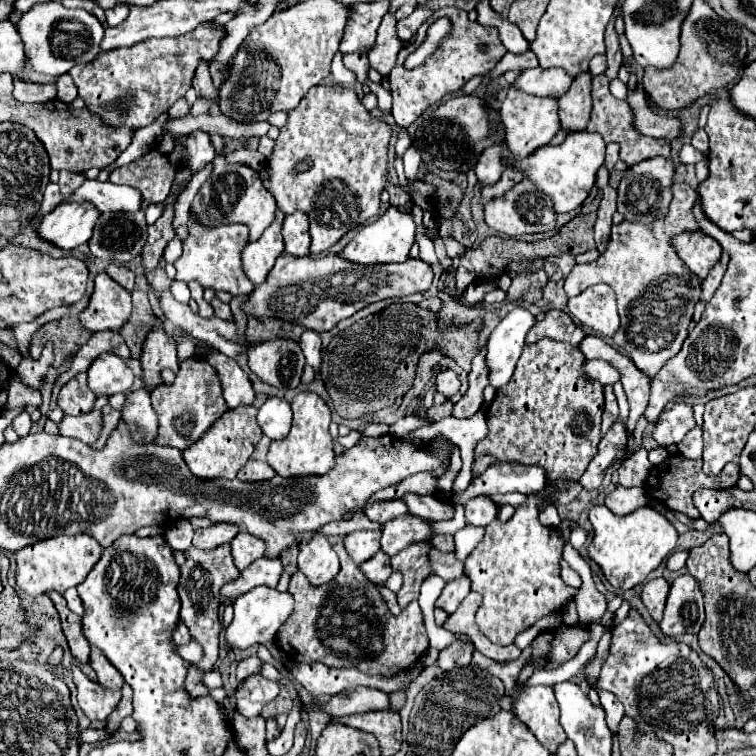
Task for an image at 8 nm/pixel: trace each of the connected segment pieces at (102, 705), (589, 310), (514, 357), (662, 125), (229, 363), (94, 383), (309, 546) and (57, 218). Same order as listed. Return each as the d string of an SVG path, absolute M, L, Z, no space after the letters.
M72 663L72 679L78 689L78 705L84 715L94 721L104 721L114 711L120 701L120 691L110 691L94 681L90 681L74 663Z
M604 283L588 287L580 295L570 297L568 309L582 325L592 327L594 331L606 337L612 337L620 327L620 315L614 291Z
M514 307L490 333L486 343L486 367L488 381L496 389L504 387L516 367L522 353L526 333L536 323L536 317L522 307Z
M636 85L634 91L628 89L626 103L632 107L632 111L634 111L634 127L642 135L648 135L648 137L654 137L654 139L662 137L662 139L674 141L684 133L680 119L670 117L670 115L656 115L652 109L648 109L648 105L644 101L642 85Z
M210 353L206 361L216 369L220 377L222 397L230 409L240 405L250 405L254 401L254 389L248 381L246 373L236 365L234 359L222 355L222 353Z
M102 353L88 369L88 387L94 395L110 397L114 393L128 393L134 383L134 373L124 359L114 353Z
M314 535L298 553L298 571L304 573L308 583L314 587L320 587L320 585L326 585L328 581L332 581L338 575L338 567L340 567L338 555L324 535Z
M62 203L38 225L40 239L56 245L58 249L70 251L90 241L94 223L100 211L94 211L90 203Z

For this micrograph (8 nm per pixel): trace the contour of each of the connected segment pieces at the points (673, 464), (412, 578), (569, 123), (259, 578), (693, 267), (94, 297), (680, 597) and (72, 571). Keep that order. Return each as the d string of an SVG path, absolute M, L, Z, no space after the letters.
M672 453L668 455L662 463L654 465L650 469L650 477L646 481L646 493L658 501L662 501L670 511L680 511L682 515L688 515L692 519L700 519L700 513L698 509L694 507L692 503L692 495L702 489L702 487L708 487L708 489L730 489L730 487L736 487L738 483L738 477L740 477L740 469L738 469L738 463L728 463L720 475L716 477L708 477L704 475L702 471L702 461L692 461L692 459L686 459L684 455L680 453Z
M418 541L408 545L404 551L400 551L398 555L394 555L390 559L390 565L394 571L400 571L404 577L402 589L396 593L398 597L398 605L406 605L412 599L418 599L420 593L420 585L426 577L434 575L432 567L430 567L430 553L432 545L428 541Z
M584 71L574 79L570 91L562 95L562 99L558 99L560 127L566 129L568 133L586 129L586 123L590 119L590 109L592 109L590 83L592 83L592 75Z
M258 559L254 561L250 567L246 567L244 571L240 571L238 579L226 583L220 589L220 603L226 601L236 601L240 595L252 591L258 585L266 585L266 587L276 587L278 579L282 573L282 563L280 559Z
M684 231L670 239L670 245L698 279L706 279L722 253L722 247L702 231Z
M98 273L94 279L94 293L90 295L90 303L78 315L78 319L82 327L92 333L106 329L118 331L130 317L130 309L130 293L106 273Z
M680 575L672 581L664 619L660 621L660 631L666 637L676 637L682 633L696 635L704 625L704 599L698 581L692 575Z
M58 535L52 539L38 541L30 547L24 547L16 553L16 583L26 595L42 595L46 591L64 593L70 587L80 585L94 563L100 559L102 547L90 535Z

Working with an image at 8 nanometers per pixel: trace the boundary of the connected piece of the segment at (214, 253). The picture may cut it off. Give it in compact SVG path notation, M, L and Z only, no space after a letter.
M194 217L188 221L188 239L184 241L184 253L174 263L176 267L176 281L190 281L196 279L202 287L210 287L214 291L226 291L230 295L248 295L254 285L242 275L242 247L248 243L246 225L222 225L222 227L204 227L196 223Z

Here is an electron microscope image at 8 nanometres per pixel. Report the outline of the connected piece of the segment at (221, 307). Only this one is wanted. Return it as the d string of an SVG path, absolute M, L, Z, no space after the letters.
M214 297L214 299L210 301L210 305L212 305L212 309L214 309L214 315L218 315L220 319L226 319L226 321L232 319L232 311L230 311L228 303L222 303L218 297Z

